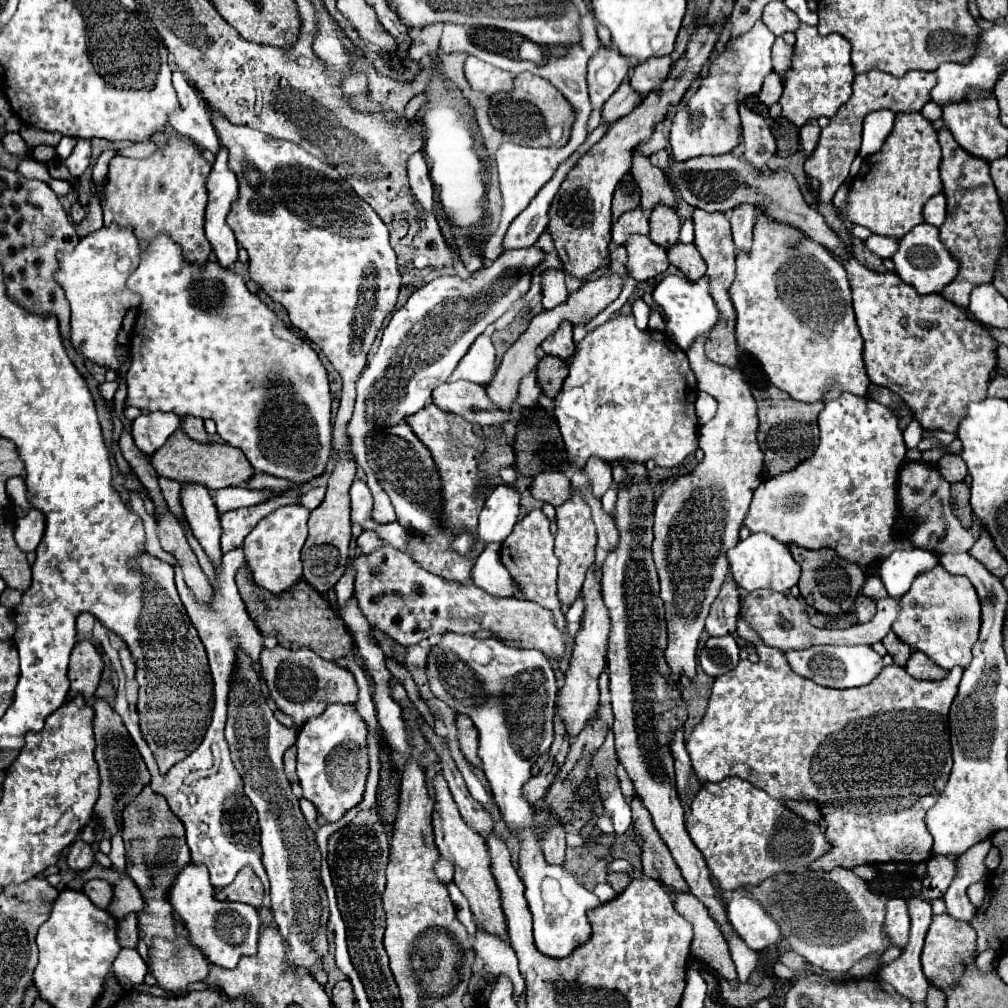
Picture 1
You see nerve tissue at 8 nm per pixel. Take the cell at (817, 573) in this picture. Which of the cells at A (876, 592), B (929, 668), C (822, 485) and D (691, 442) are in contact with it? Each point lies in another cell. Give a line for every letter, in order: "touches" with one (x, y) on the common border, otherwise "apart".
A: touches (863, 585)
B: apart
C: touches (837, 554)
D: apart

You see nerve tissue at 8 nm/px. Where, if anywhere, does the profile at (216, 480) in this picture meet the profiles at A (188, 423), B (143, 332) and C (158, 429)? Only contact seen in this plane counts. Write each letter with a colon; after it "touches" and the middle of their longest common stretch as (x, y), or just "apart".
A: touches (193, 438)
B: touches (243, 454)
C: touches (166, 440)

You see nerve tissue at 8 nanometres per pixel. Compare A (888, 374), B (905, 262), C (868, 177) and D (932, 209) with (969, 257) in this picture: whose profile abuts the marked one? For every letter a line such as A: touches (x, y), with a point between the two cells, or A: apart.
A: touches (952, 302)
B: touches (951, 256)
C: touches (940, 161)
D: touches (945, 208)

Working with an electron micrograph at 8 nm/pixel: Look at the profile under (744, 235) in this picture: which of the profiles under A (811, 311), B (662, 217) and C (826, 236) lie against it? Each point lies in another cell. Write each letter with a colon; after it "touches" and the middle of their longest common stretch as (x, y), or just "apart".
A: touches (752, 233)
B: apart
C: touches (740, 204)

